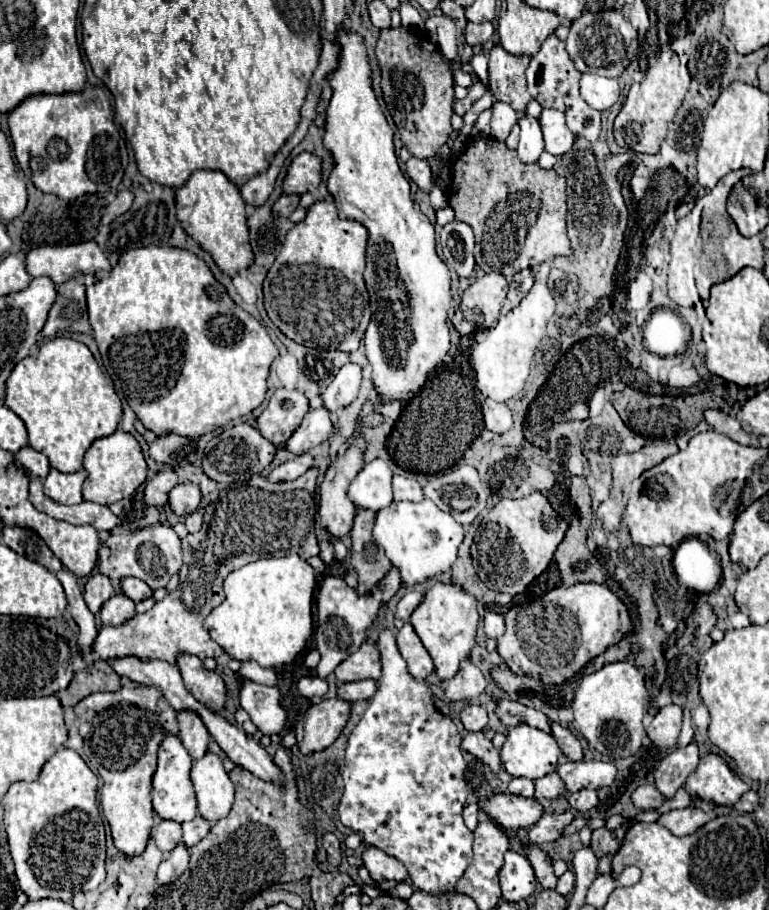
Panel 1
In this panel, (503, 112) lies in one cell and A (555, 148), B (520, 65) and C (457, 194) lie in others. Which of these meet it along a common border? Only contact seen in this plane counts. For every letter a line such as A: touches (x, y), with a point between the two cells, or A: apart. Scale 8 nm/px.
A: apart
B: touches (509, 106)
C: touches (496, 140)

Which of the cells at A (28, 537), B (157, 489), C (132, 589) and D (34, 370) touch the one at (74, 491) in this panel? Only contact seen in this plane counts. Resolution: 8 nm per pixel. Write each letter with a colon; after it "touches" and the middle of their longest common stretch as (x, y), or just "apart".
A: apart
B: apart
C: apart
D: touches (66, 472)

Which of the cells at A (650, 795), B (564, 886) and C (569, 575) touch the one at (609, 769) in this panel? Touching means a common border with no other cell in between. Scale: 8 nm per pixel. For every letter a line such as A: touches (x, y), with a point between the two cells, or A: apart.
A: apart
B: apart
C: apart

